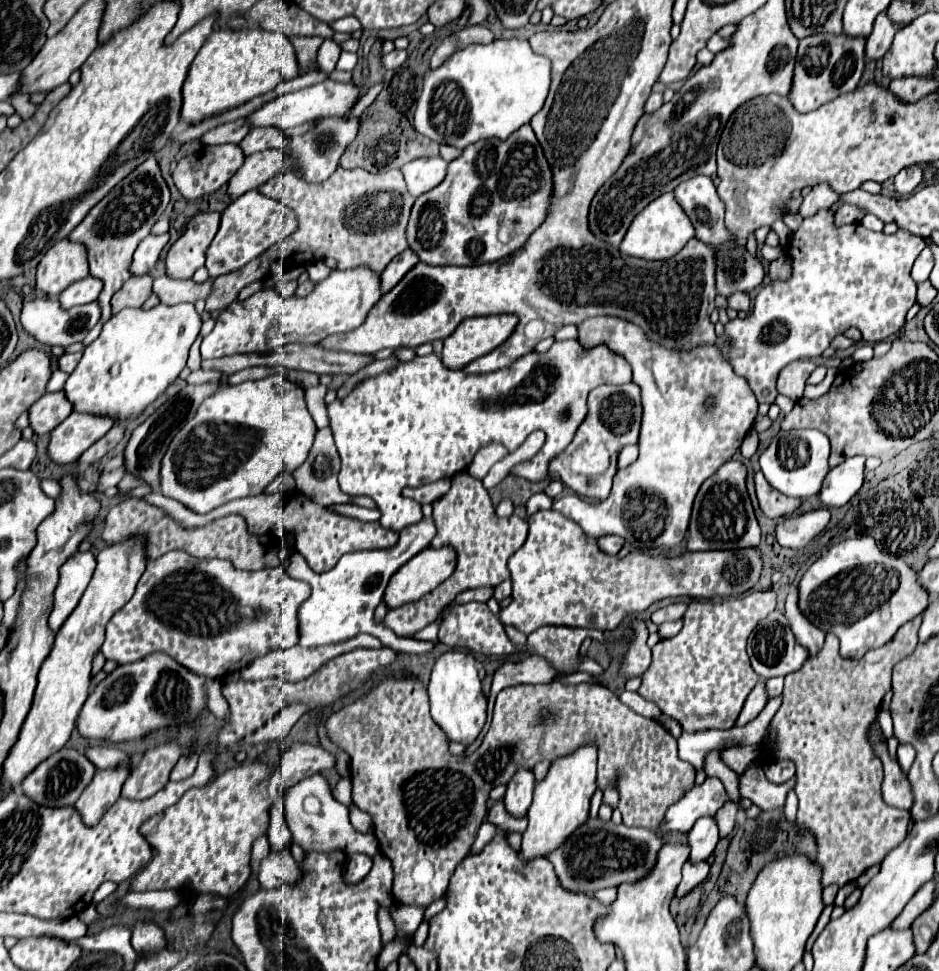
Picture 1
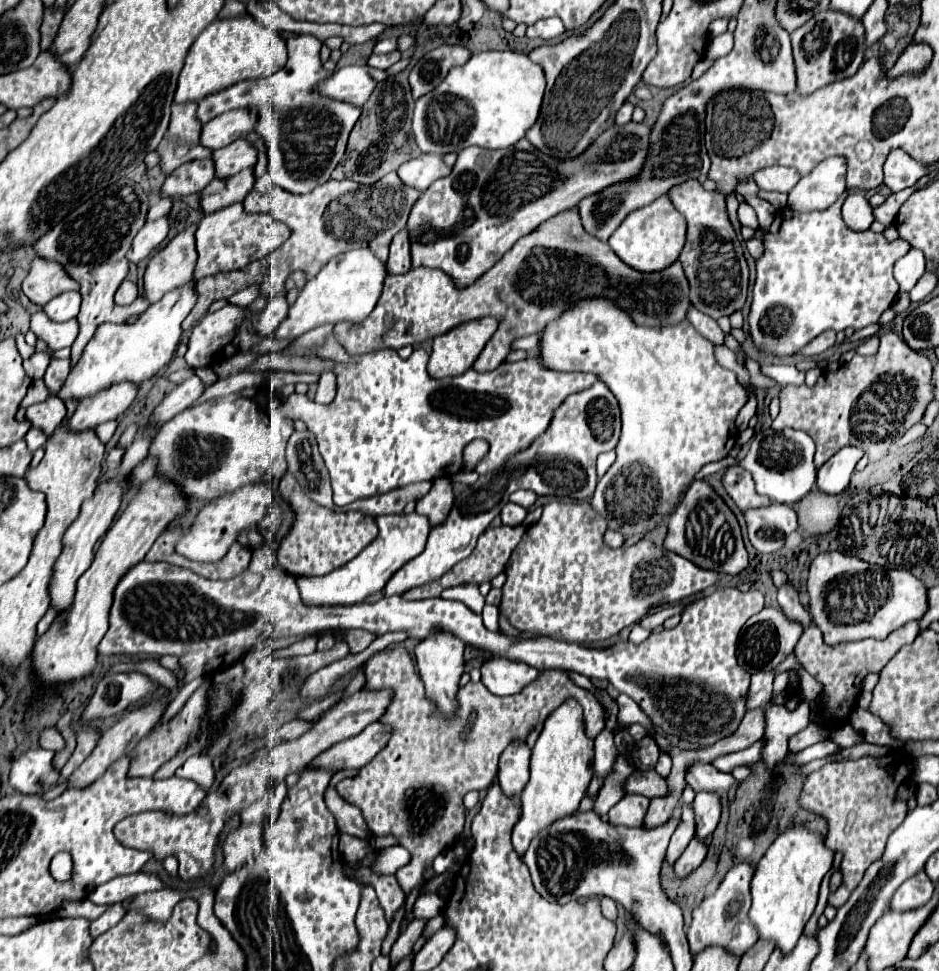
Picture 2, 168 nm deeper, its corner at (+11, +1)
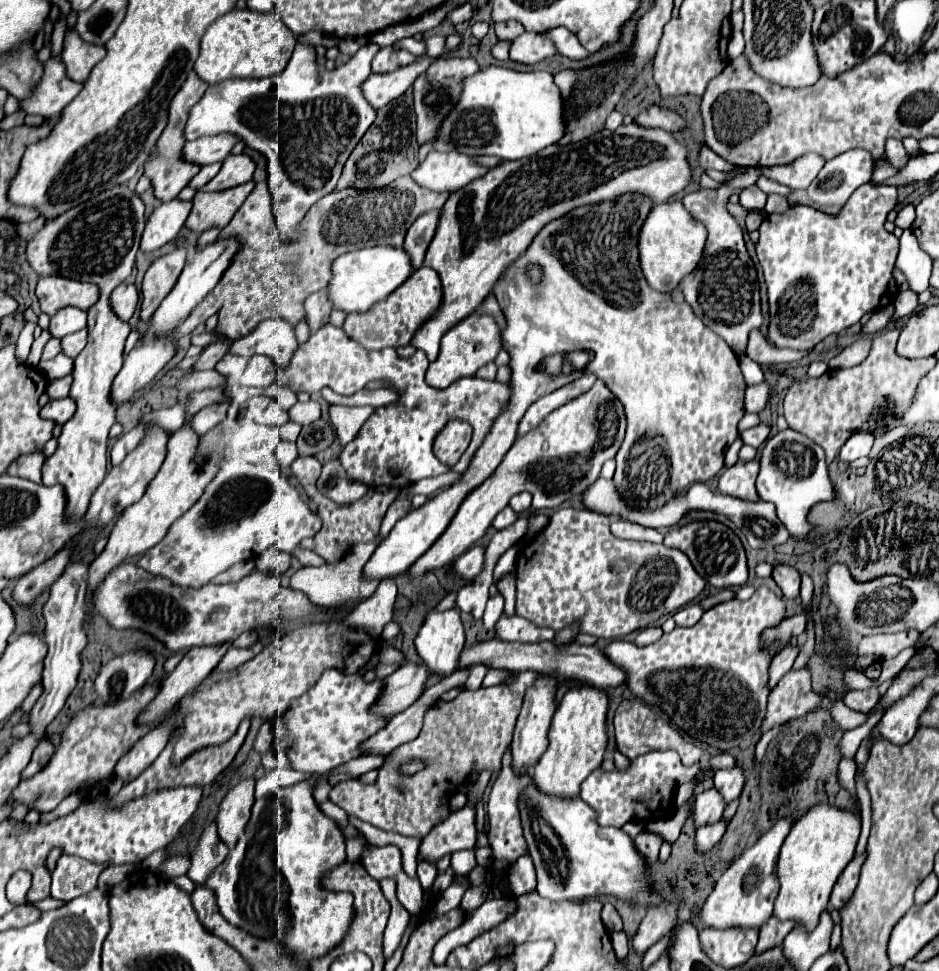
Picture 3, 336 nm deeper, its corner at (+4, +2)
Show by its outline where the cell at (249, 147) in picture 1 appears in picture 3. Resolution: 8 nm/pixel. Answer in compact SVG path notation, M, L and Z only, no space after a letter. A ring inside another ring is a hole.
M246 154L228 156L222 162L222 170L206 184L206 188L200 188L200 190L202 192L222 192L222 190L250 182L252 174L254 174L254 162Z

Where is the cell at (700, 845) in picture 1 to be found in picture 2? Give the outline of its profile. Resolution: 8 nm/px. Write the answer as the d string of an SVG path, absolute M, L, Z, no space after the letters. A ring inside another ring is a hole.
M697 793L693 801L695 813L695 839L705 841L717 827L721 815L721 801L717 793Z

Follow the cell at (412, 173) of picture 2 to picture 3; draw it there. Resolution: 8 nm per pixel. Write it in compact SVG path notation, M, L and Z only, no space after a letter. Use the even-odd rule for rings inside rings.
M430 152L410 176L424 188L452 192L478 180L486 172L488 168L462 152Z

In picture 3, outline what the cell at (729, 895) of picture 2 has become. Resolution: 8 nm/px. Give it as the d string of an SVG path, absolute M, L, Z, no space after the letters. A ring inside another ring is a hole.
M794 816L780 818L768 832L764 832L754 846L744 850L720 876L712 894L702 906L700 920L704 926L712 928L730 928L730 926L760 926L768 916L772 916L774 900L780 890L780 882L776 876L776 862L780 854L780 846L788 836L792 824L796 822Z

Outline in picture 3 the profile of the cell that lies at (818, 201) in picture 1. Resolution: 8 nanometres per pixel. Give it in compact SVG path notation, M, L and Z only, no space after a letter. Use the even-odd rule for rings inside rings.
M848 150L832 160L828 160L824 164L824 168L818 172L816 180L808 186L808 196L812 202L820 204L820 206L828 206L828 204L838 204L842 206L856 188L868 184L872 180L872 168L874 160L872 154L868 150Z

